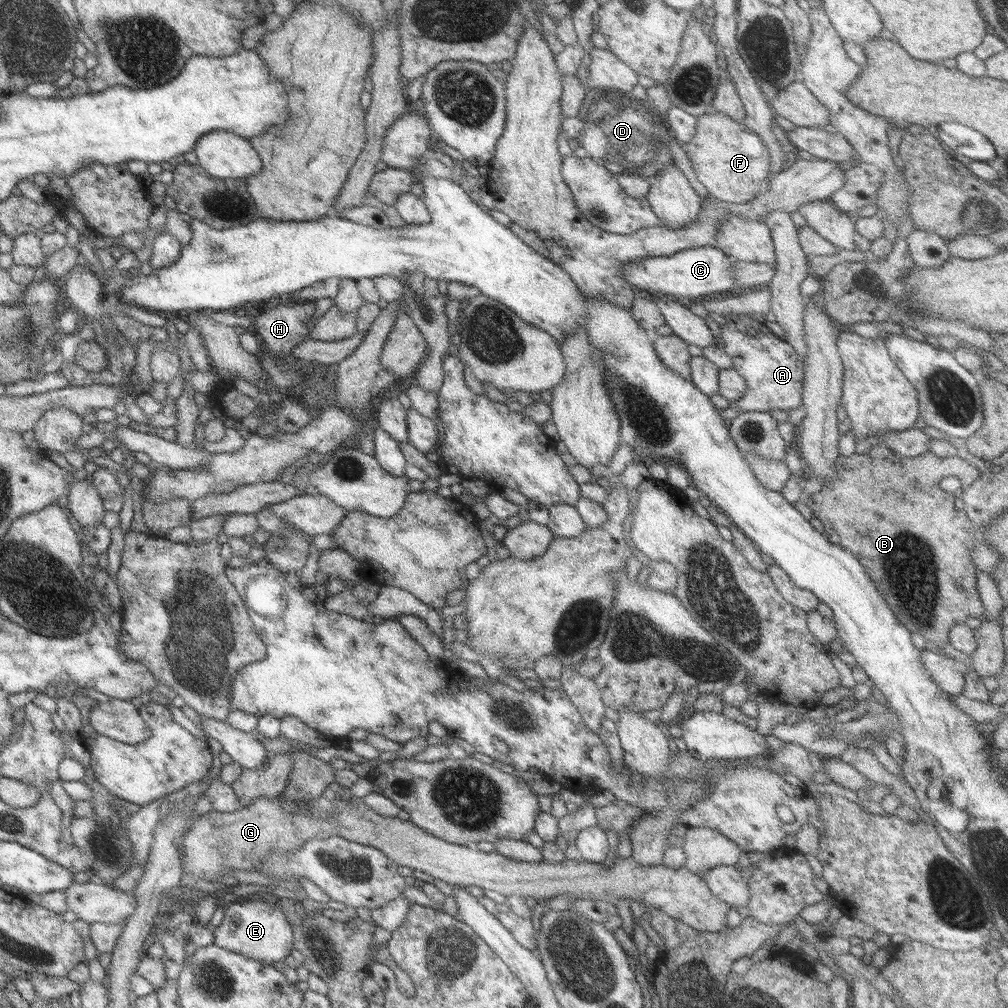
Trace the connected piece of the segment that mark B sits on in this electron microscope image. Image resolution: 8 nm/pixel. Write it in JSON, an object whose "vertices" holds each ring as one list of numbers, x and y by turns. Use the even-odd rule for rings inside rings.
{"vertices":[[876,443,866,454,854,453,850,456,839,456,835,462,835,474,830,480,823,483,823,487,819,492,813,493,805,498,808,508,814,512,814,517,817,517,824,524,823,535,828,537,832,544,840,545,842,548,851,552,866,569,868,576,876,585,876,588,883,594,884,600,893,610,896,618,912,632,919,632,924,636,925,642,932,642,938,646,939,652,943,650,946,643,949,642,949,632,955,624,965,623,967,618,979,618,984,620,985,610,982,604,979,592,977,589,977,570,971,561,971,550,976,544,975,530,972,528,970,519,966,517,963,511,959,511,954,506,956,497,943,488,939,487,939,482,946,476,970,476,973,479,978,478,983,471,981,467,966,466,965,468,954,468,954,466,936,466,936,456,928,451,924,454,915,457,901,457,895,452,892,452,886,445]]}

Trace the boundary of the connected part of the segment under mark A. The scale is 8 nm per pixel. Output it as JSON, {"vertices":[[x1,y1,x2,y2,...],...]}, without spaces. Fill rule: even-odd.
{"vertices":[[727,314,724,317,726,325,721,327,720,334,715,339,715,344,730,356,734,370,740,373,747,386,745,395,736,402,731,402,730,407,738,406,740,410,746,412,768,412,769,410,783,410,786,412,800,407,803,387,803,362,800,361,800,357,796,355,792,346,774,335,765,323,748,315]]}

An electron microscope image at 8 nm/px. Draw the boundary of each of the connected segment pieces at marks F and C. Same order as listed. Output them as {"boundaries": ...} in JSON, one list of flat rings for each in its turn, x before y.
{"boundaries":[[[710,111,697,117,695,135,692,140,681,145,681,148,690,158,694,174,708,190,708,196,721,200,726,204,746,204,763,192,763,186,771,167,770,151,765,147,764,141,752,131,749,131,740,121,735,121,730,115,723,112]],[[701,247,676,252,672,256,658,256,636,260,622,267,624,281,637,293,652,296,672,295,700,301,709,294,727,292,736,289,736,281,732,277,731,262,716,247]]]}

